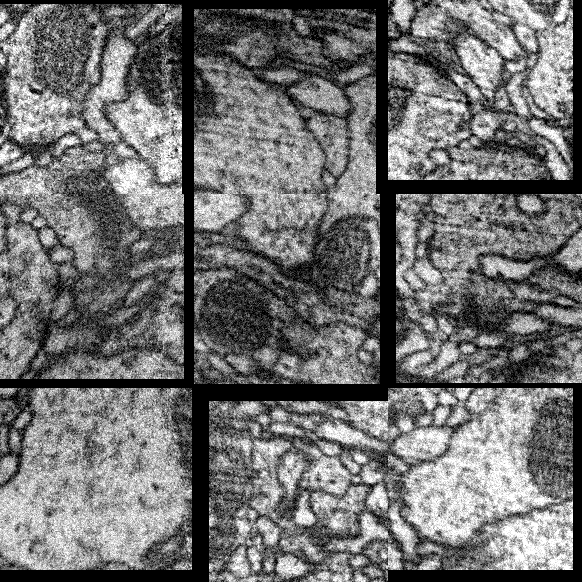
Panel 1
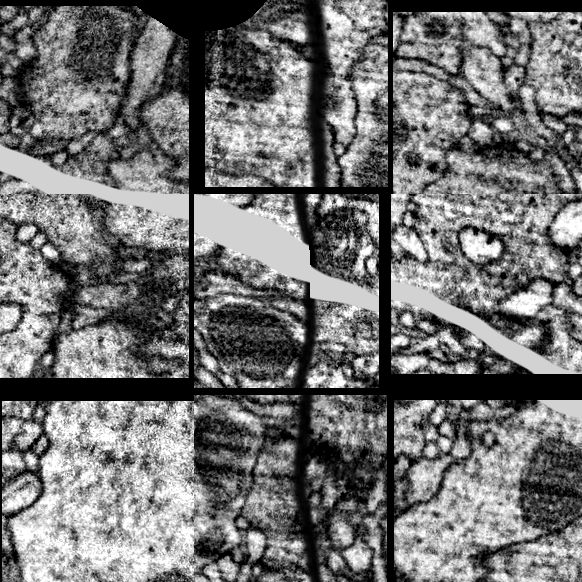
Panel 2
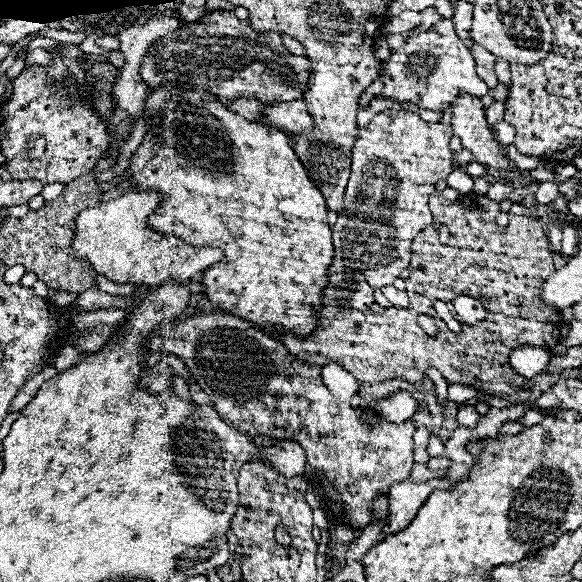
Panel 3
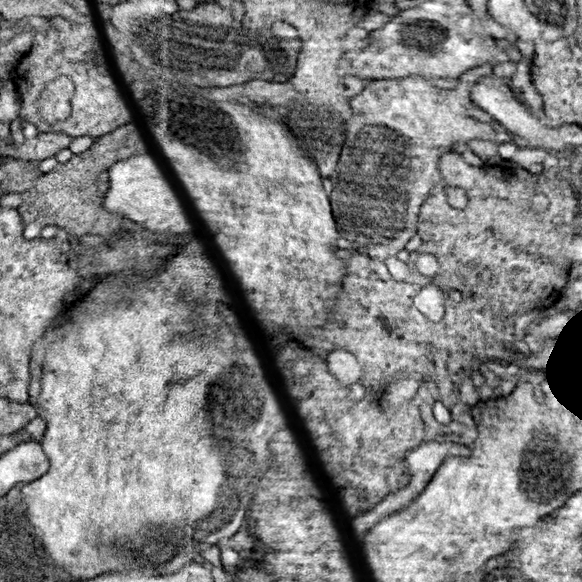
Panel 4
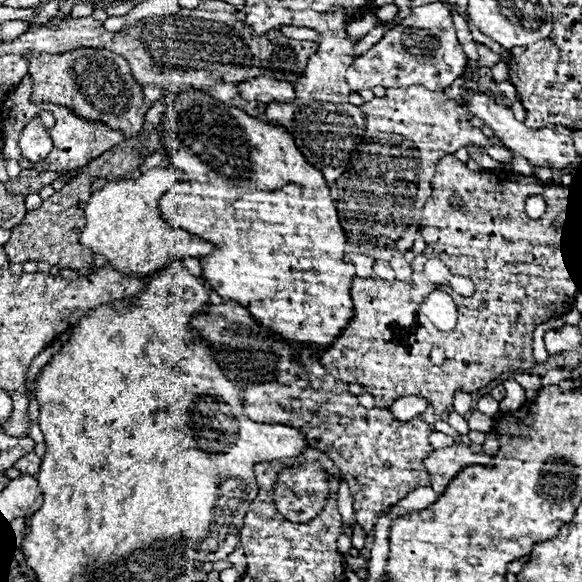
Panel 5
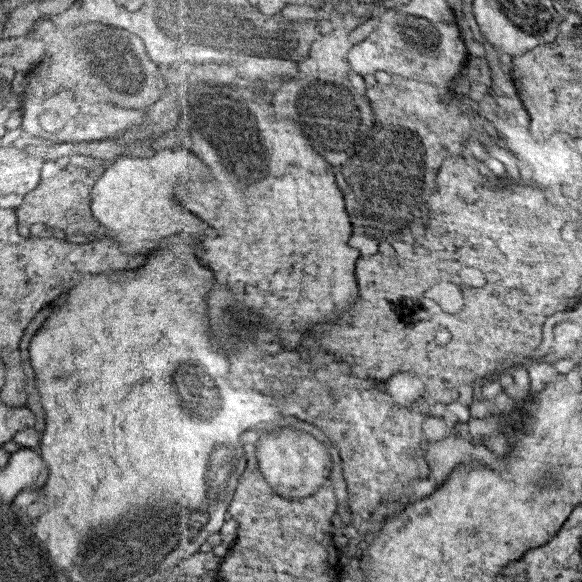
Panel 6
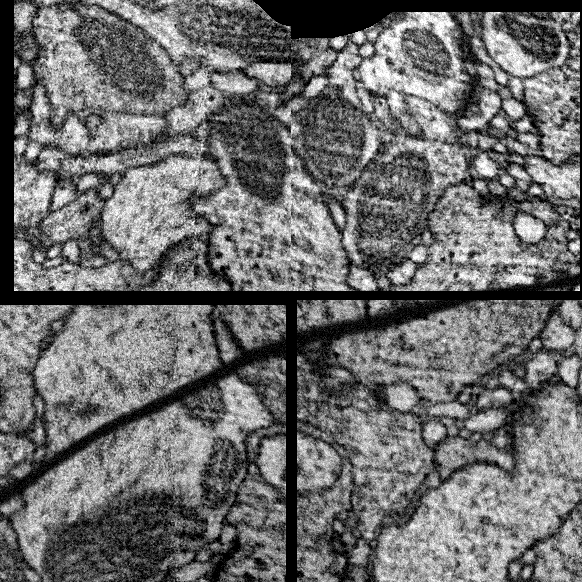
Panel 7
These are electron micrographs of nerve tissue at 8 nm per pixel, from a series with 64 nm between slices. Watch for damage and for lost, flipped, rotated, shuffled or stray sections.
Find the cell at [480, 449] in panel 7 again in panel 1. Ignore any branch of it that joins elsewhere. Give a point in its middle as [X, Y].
[426, 443]

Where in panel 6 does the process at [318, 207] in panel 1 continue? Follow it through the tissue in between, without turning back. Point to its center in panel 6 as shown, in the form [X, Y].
[279, 236]

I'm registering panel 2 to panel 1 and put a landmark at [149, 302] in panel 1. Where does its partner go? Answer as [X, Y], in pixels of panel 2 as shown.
[161, 320]

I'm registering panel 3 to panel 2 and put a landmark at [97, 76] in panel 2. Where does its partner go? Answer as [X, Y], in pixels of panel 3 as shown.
[71, 118]

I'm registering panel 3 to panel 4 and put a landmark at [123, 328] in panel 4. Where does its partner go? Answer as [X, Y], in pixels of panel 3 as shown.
[94, 375]

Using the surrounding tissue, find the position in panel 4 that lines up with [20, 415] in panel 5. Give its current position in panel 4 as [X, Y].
[23, 383]

